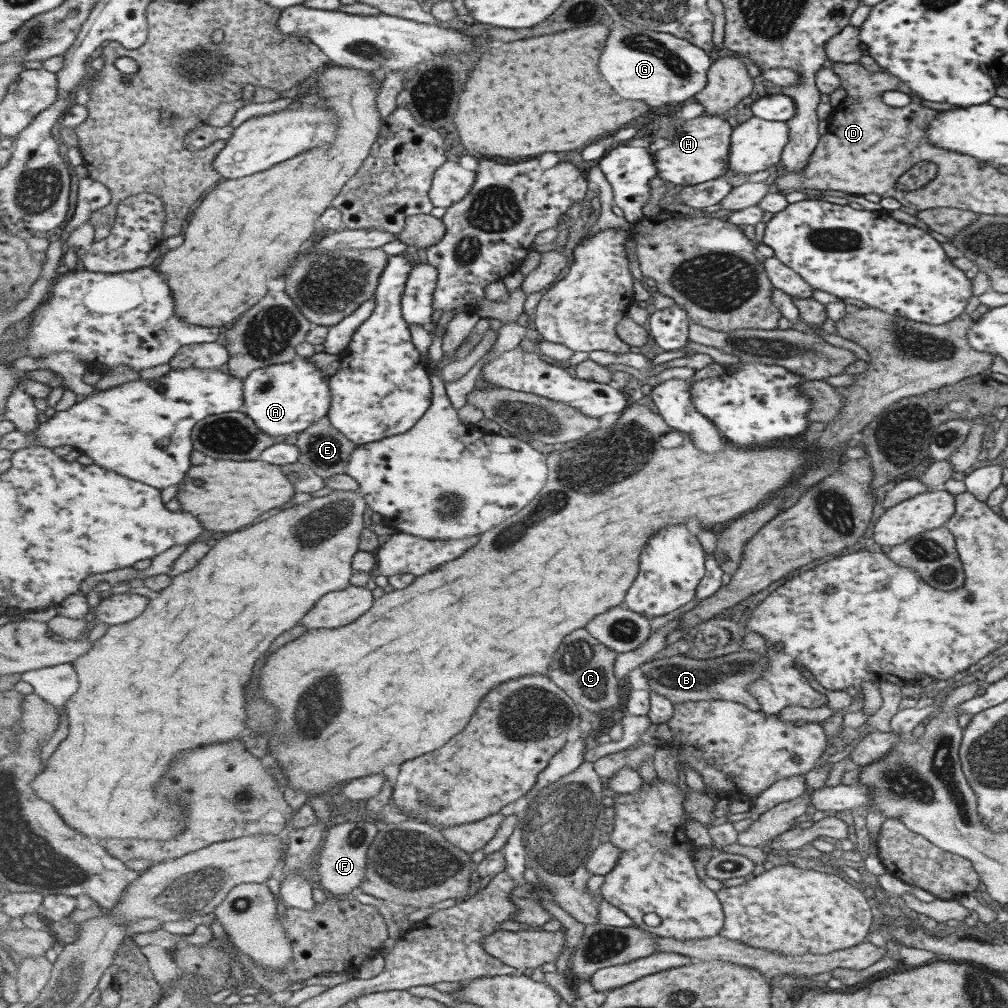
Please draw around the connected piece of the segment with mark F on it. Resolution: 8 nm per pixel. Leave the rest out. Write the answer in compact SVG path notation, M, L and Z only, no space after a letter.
M360 821L340 823L326 831L326 840L322 851L319 852L319 867L317 872L320 875L321 886L337 896L347 896L353 894L355 890L360 890L362 882L366 879L367 861L369 848L375 841L379 825L376 822Z

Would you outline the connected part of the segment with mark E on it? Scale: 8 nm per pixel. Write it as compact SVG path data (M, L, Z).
M331 419L318 420L302 437L298 436L296 446L301 449L299 462L313 468L324 479L345 474L352 452L358 445L341 433Z

